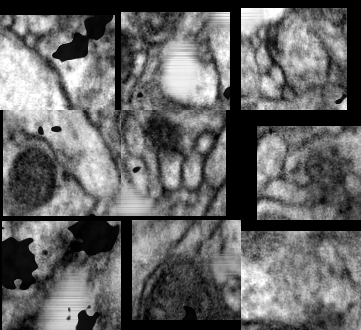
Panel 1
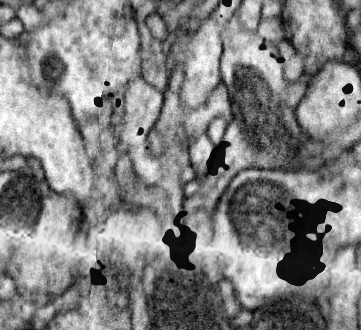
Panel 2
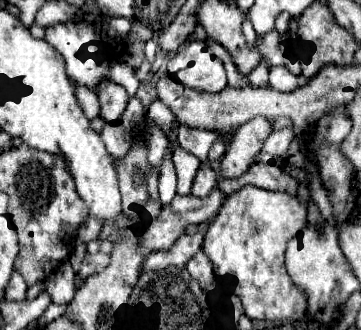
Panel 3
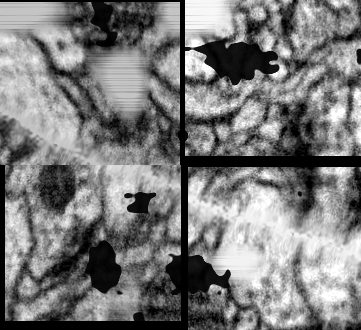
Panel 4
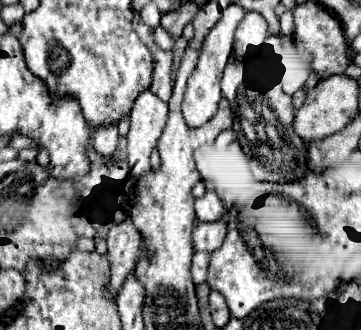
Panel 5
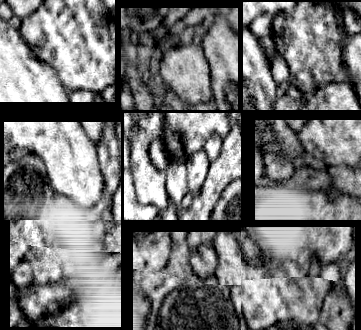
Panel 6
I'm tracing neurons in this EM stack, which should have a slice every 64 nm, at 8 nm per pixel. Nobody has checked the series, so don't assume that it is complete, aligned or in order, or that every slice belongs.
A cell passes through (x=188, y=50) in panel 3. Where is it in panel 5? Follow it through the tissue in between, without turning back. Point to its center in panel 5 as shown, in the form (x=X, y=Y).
(x=204, y=92)

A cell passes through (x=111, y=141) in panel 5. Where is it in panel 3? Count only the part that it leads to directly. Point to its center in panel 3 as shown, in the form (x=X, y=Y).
(x=87, y=99)

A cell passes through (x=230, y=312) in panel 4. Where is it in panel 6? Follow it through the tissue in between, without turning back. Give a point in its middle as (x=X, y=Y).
(x=237, y=291)

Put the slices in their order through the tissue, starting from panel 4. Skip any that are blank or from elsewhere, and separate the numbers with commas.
4, 3, 1, 6, 2, 5

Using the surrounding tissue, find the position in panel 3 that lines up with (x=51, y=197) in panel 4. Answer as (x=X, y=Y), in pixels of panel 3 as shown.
(x=34, y=199)

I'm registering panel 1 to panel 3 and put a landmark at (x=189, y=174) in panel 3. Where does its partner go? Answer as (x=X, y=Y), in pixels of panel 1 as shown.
(x=175, y=170)

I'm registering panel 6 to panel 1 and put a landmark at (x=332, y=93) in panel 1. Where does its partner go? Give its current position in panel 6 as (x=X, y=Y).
(x=336, y=91)

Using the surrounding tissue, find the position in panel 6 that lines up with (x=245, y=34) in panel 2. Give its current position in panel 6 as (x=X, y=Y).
(x=231, y=50)

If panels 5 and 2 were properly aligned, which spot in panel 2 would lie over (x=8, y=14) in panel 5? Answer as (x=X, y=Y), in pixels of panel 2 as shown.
(x=8, y=27)

